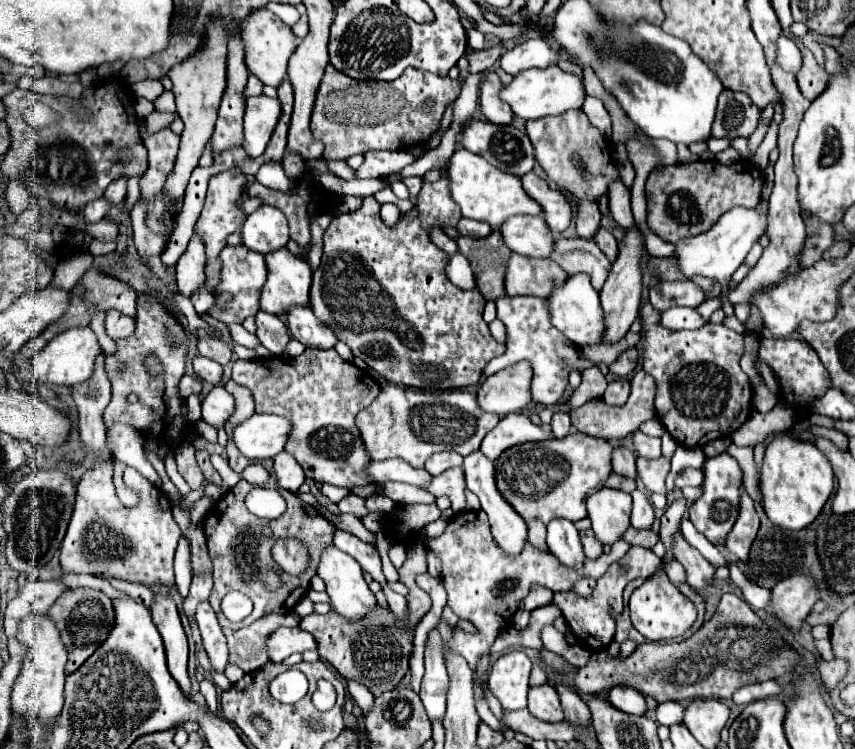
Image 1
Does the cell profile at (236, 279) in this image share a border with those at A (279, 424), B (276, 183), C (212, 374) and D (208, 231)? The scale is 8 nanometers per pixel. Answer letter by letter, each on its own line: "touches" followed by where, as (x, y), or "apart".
A: apart
B: apart
C: apart
D: touches (221, 269)

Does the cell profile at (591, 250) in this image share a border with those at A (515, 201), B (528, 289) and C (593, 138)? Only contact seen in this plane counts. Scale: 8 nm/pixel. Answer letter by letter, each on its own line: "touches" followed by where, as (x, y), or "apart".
A: apart
B: touches (560, 266)
C: touches (584, 239)

